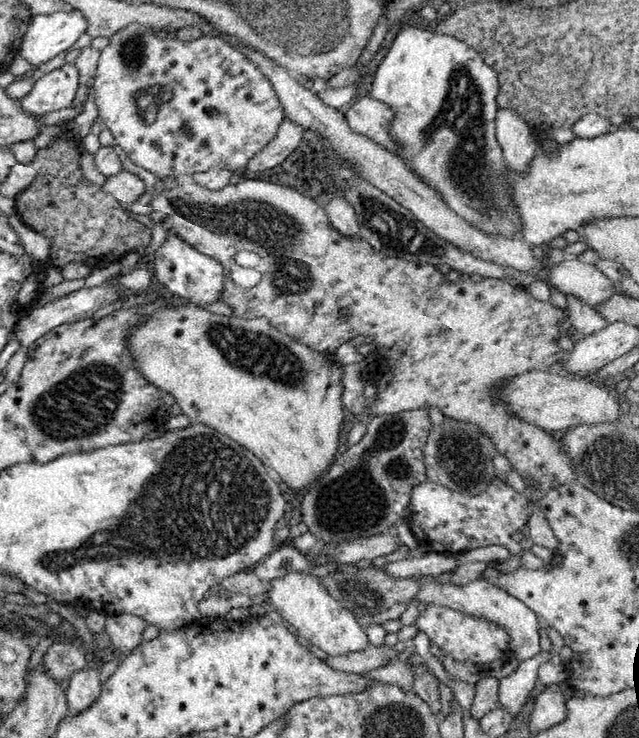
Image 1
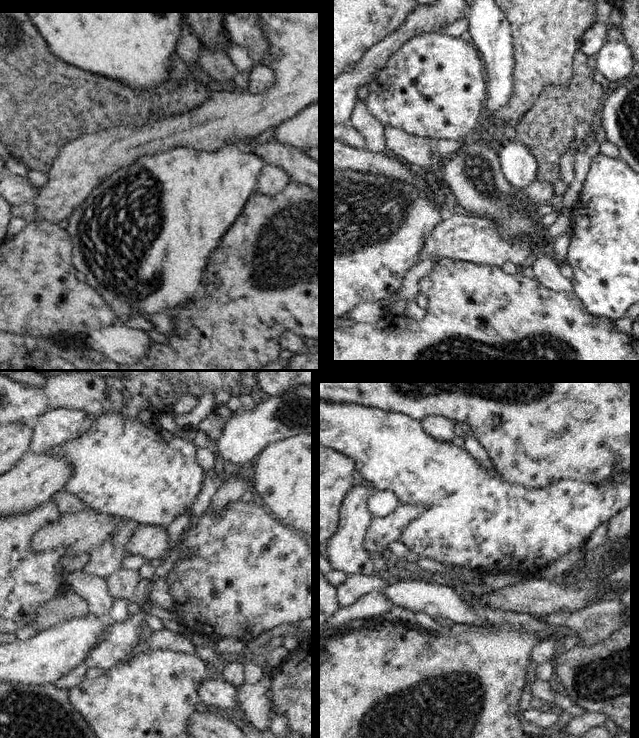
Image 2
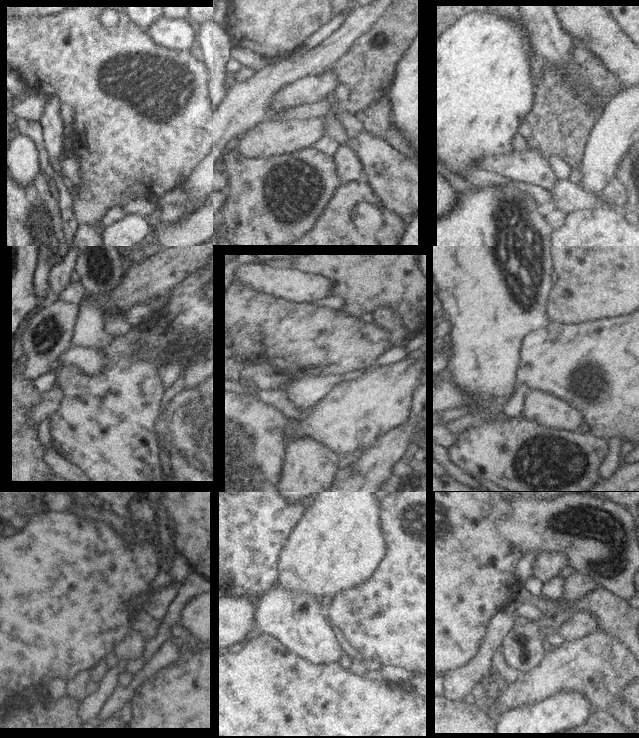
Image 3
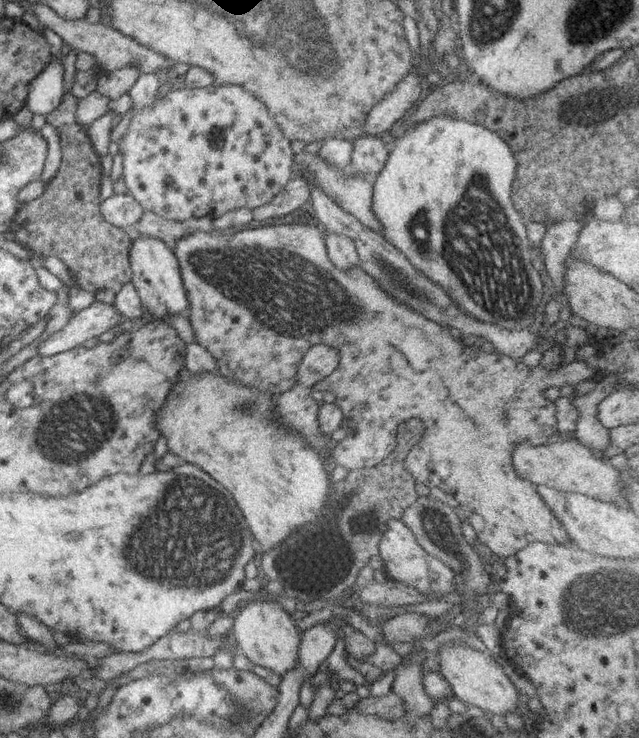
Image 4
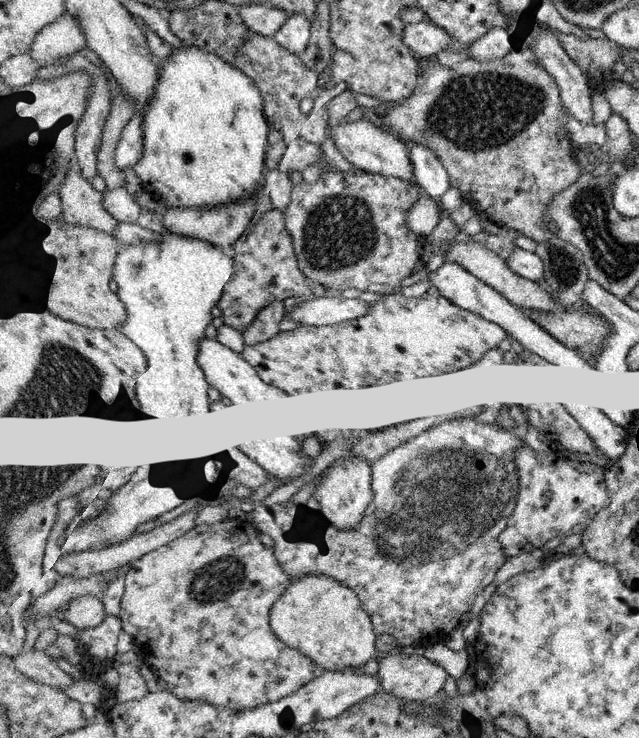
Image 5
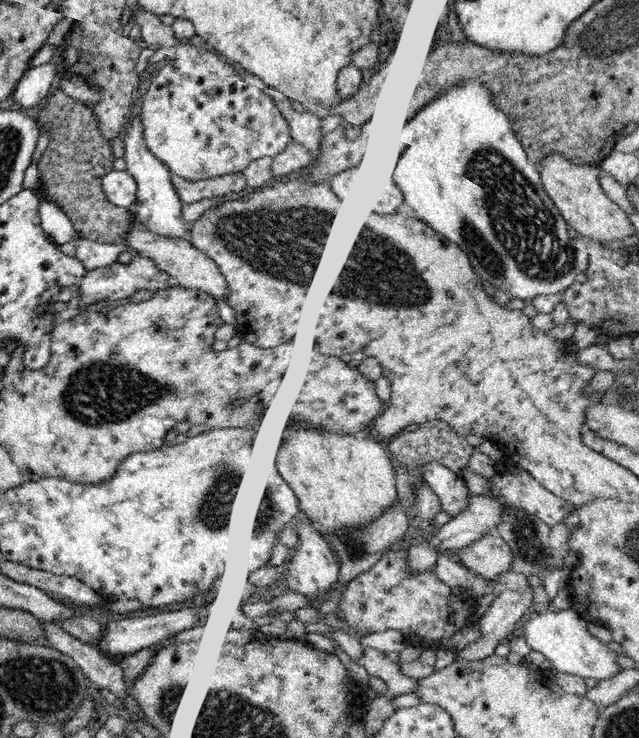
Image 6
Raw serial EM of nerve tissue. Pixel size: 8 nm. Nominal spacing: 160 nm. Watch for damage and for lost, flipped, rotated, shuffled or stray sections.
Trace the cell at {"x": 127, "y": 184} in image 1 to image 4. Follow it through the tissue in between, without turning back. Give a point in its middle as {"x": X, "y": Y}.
{"x": 150, "y": 225}

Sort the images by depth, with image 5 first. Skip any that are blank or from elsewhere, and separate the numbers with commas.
5, 3, 2, 6, 4, 1

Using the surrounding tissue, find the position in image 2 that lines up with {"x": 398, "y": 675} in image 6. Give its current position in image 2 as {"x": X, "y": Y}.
{"x": 266, "y": 654}

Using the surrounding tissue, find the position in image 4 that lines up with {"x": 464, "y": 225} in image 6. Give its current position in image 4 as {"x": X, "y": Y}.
{"x": 429, "y": 268}

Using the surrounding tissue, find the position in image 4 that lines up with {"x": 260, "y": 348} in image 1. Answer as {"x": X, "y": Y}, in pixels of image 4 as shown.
{"x": 235, "y": 387}

